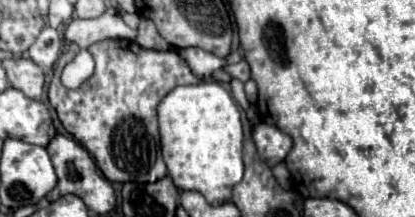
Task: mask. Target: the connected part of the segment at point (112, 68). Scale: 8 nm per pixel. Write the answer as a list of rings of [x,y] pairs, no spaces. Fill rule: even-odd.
[[[103,39],[89,47],[89,53],[95,59],[95,73],[89,81],[83,83],[79,89],[65,89],[59,81],[63,67],[79,53],[79,45],[71,43],[69,49],[59,57],[53,71],[53,81],[49,85],[49,101],[55,107],[59,121],[63,127],[95,157],[95,163],[103,171],[103,175],[113,183],[127,183],[139,181],[145,183],[149,169],[155,165],[157,145],[159,145],[159,131],[157,131],[157,103],[177,85],[191,85],[199,83],[199,77],[189,69],[185,59],[175,51],[149,51],[141,49],[135,41],[125,39]]]

